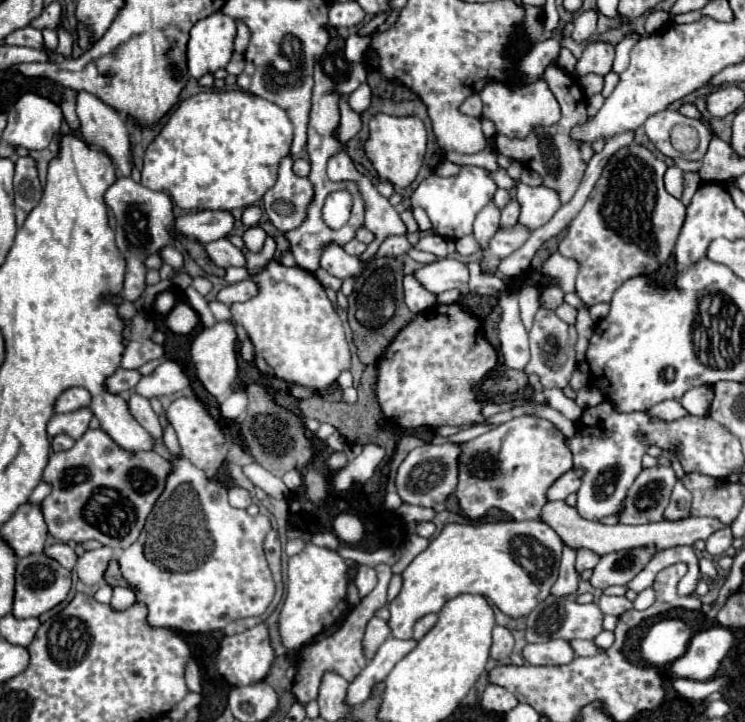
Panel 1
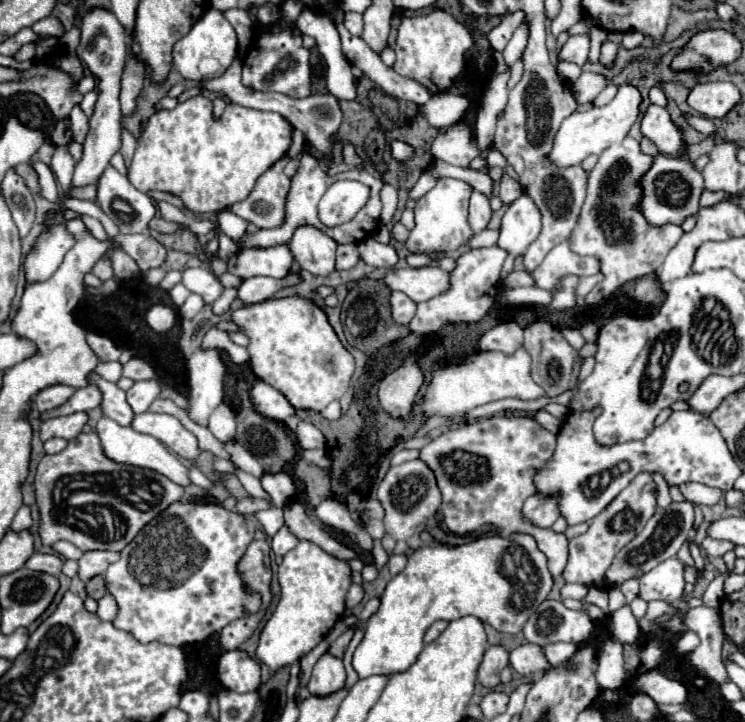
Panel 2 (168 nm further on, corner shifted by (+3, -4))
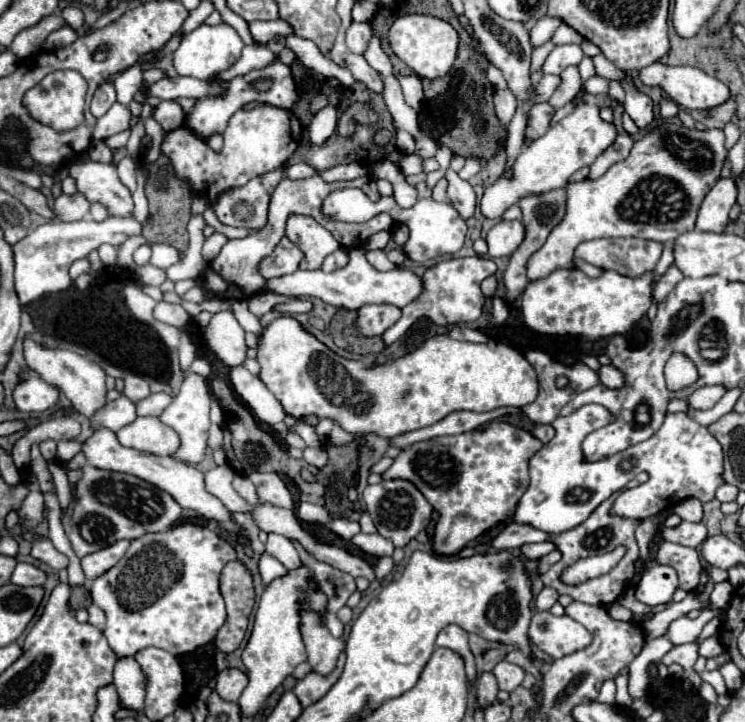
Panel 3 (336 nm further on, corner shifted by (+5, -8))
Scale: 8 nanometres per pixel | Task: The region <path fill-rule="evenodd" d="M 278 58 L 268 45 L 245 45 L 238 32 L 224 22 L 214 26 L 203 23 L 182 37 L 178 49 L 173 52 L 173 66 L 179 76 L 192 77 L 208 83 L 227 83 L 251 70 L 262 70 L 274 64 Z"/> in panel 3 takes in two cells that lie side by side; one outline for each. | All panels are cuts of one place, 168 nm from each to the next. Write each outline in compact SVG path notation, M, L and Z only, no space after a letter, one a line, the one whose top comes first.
M221 22L221 24L216 24L214 26L209 26L203 23L198 26L192 32L186 33L178 45L178 49L173 52L173 66L177 75L192 77L198 80L208 81L212 77L216 77L220 72L225 72L233 66L237 60L240 59L242 50L245 48L245 43L242 37L239 36L238 32L232 28L232 26Z
M250 44L245 45L240 59L226 70L212 77L208 83L227 83L237 76L243 76L251 70L262 70L278 60L278 55L268 48L268 45Z

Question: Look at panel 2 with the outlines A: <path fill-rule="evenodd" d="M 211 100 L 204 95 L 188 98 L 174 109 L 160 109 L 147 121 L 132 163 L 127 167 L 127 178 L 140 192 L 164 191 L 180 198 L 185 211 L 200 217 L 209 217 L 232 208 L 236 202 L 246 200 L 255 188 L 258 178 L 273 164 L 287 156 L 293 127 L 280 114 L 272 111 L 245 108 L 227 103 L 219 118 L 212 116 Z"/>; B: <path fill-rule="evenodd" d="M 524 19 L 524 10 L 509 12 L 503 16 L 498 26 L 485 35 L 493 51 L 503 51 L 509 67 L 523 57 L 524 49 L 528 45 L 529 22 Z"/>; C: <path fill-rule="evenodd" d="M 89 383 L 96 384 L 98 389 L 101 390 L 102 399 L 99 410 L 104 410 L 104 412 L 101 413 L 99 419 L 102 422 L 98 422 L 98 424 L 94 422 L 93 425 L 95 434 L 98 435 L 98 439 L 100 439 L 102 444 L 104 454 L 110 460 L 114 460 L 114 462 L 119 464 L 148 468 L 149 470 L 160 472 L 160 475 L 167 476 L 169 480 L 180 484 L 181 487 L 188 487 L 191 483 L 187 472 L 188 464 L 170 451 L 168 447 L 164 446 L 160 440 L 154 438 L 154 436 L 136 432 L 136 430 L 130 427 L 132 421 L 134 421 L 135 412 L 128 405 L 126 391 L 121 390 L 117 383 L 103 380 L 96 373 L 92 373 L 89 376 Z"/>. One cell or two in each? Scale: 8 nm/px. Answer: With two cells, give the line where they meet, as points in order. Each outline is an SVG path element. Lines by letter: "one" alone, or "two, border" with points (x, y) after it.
A: one
B: two, border (524, 20), (513, 31), (503, 50)
C: two, border (101, 416), (107, 416), (120, 424), (129, 426)

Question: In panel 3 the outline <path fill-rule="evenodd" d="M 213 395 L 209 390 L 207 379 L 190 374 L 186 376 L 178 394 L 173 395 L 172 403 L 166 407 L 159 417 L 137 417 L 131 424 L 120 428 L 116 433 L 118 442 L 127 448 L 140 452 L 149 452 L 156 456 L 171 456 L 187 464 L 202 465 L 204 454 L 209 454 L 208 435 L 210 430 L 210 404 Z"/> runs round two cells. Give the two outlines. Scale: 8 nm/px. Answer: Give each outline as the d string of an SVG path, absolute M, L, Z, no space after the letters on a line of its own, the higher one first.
M190 374L186 376L182 388L178 394L173 395L172 403L166 407L159 419L162 424L170 426L180 439L180 447L171 455L174 460L179 460L187 464L202 465L200 462L204 460L204 454L209 454L208 449L208 435L210 430L210 404L213 400L213 395L209 390L209 383L207 379L198 376L198 374Z
M137 417L131 424L127 424L115 432L118 442L127 448L134 448L140 452L149 452L156 456L171 456L180 447L178 434L160 422L159 417Z

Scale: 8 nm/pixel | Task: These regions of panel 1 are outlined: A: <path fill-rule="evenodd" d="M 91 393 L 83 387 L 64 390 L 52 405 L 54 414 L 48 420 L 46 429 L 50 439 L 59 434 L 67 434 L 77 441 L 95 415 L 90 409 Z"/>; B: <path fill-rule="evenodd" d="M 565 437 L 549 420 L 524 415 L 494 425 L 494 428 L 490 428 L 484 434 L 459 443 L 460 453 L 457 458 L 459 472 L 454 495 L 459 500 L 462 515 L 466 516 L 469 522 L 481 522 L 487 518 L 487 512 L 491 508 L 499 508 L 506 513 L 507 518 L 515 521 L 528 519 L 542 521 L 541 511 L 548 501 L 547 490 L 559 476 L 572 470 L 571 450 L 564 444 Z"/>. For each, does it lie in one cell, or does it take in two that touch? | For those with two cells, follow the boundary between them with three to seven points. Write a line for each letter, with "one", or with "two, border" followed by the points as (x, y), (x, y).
A: two, border (89, 407), (79, 407), (72, 411), (54, 413)
B: one

